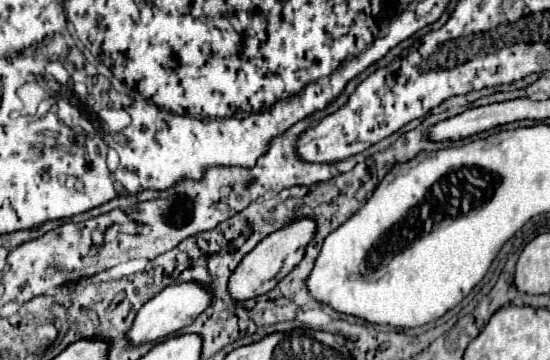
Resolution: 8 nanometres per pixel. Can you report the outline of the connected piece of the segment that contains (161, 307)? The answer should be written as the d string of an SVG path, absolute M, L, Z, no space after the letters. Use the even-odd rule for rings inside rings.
M197 282L171 284L163 288L155 298L151 298L147 304L143 304L143 308L137 312L137 318L127 338L131 340L131 344L143 344L167 336L179 328L189 326L205 308L209 308L211 302L213 302L213 292L209 292L209 284L197 284Z

